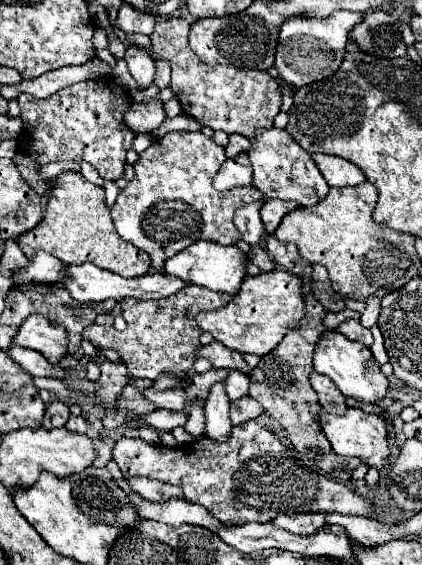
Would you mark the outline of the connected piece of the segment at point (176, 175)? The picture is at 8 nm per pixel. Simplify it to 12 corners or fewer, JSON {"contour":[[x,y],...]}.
{"contour":[[168,132],[144,150],[112,206],[116,232],[150,246],[156,272],[204,236],[240,240],[218,192],[225,147]]}

